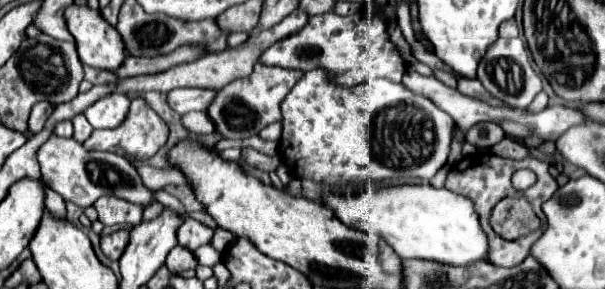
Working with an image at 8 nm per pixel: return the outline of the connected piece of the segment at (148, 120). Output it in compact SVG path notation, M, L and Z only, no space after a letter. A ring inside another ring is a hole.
M134 97L130 111L122 125L116 129L106 129L106 131L94 131L92 137L84 143L86 149L90 151L110 151L126 157L128 161L148 161L158 149L162 149L168 141L168 125L164 123L162 117L158 117L142 97Z

